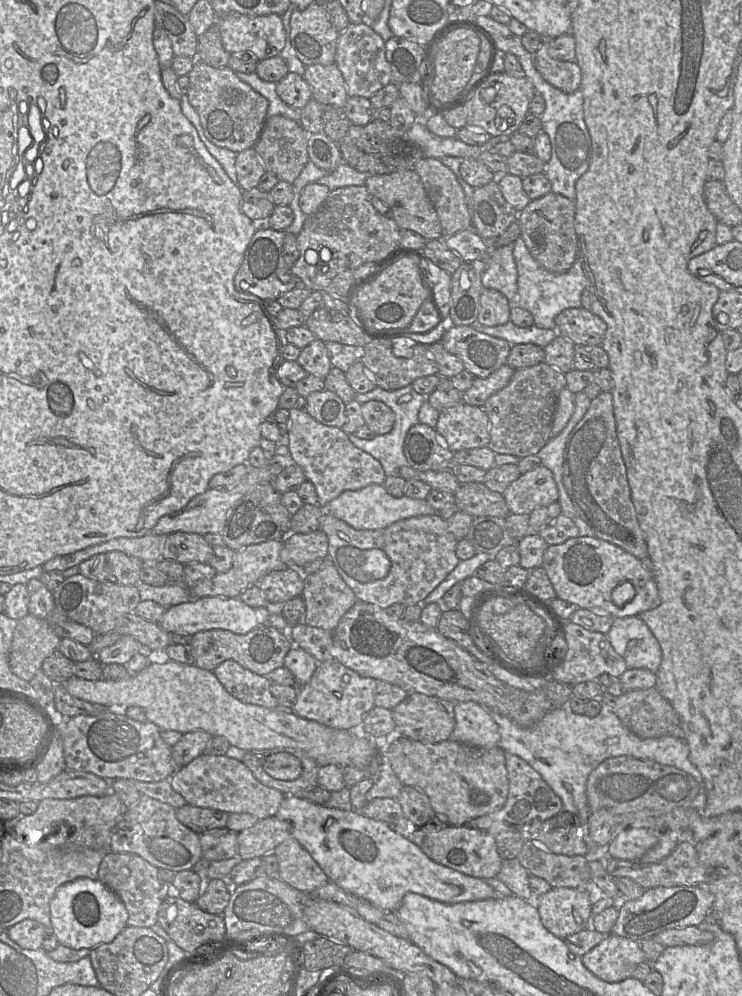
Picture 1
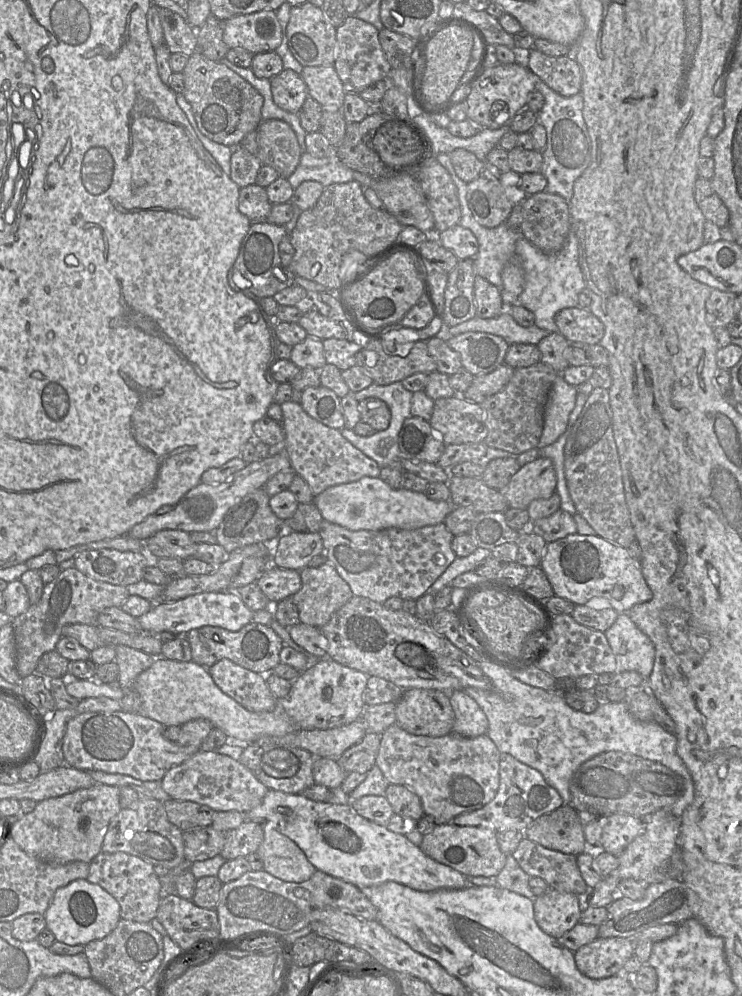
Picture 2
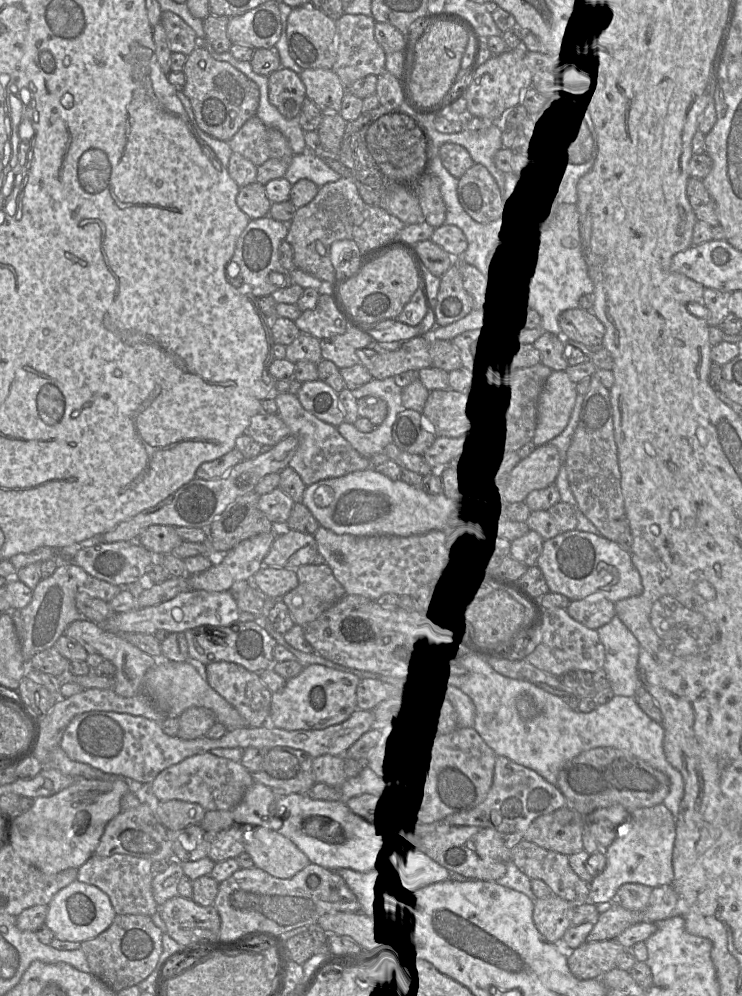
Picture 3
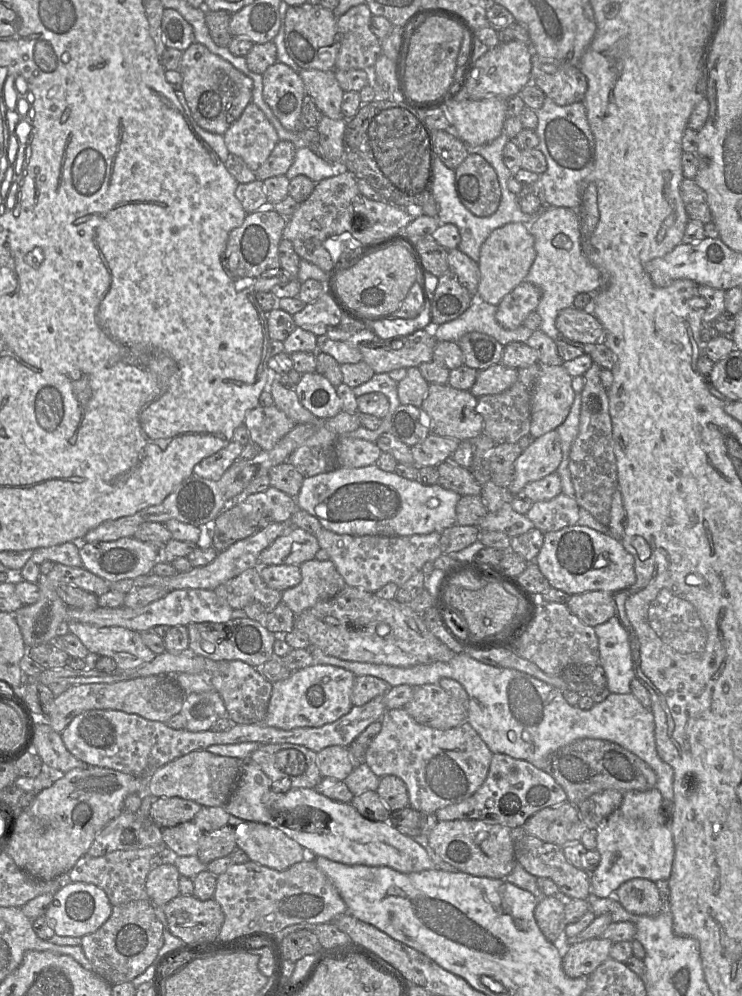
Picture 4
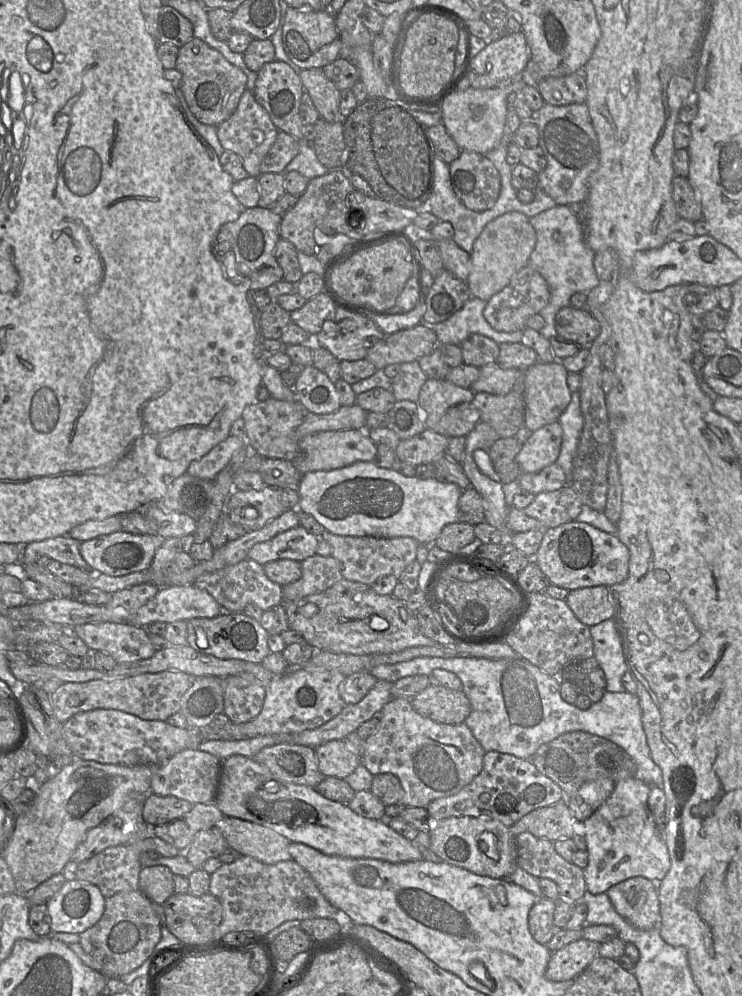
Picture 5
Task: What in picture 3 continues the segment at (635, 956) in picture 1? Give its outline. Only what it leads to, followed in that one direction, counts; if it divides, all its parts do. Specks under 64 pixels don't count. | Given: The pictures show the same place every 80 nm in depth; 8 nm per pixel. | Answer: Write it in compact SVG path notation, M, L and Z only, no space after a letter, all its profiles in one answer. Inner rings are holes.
M616 939L585 941L570 950L567 964L571 973L579 979L594 979L615 968L617 957L625 948Z

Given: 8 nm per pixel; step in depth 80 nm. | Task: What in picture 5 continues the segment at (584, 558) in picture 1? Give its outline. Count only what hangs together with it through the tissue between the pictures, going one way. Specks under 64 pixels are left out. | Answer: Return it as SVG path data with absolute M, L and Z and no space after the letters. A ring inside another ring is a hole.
M575 520L545 530L536 553L536 563L550 584L569 591L600 585L610 586L627 578L629 550L616 534L609 534Z

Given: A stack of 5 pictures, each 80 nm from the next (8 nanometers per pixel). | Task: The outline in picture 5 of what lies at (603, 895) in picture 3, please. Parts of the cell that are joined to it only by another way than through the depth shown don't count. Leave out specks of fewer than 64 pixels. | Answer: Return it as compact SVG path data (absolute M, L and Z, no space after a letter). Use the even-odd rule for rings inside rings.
M636 777L615 782L614 790L607 800L589 818L575 822L575 834L585 836L587 843L588 865L583 870L586 890L592 894L606 893L610 887L636 876L645 877L658 886L668 873L671 865L669 851L648 808L650 788Z

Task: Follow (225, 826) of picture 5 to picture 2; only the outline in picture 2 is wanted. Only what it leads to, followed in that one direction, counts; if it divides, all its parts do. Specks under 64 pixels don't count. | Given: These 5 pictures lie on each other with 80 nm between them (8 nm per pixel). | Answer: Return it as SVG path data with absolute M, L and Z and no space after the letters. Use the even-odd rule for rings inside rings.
M264 826L264 838L255 853L261 858L263 870L285 882L304 882L317 870L300 847L277 829Z

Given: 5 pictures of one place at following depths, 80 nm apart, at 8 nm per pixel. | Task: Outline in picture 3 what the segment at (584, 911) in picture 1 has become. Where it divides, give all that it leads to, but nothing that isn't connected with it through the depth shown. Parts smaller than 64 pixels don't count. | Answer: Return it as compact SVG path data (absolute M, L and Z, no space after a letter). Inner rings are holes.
M552 893L533 901L533 922L538 931L551 943L561 939L572 925L574 903Z

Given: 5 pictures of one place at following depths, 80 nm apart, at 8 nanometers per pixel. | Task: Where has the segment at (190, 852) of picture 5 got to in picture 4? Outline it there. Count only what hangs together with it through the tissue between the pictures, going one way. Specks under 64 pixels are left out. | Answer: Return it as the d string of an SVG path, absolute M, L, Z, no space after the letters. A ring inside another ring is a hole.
M227 825L205 833L200 839L196 856L207 865L217 858L228 856L236 847L234 829Z

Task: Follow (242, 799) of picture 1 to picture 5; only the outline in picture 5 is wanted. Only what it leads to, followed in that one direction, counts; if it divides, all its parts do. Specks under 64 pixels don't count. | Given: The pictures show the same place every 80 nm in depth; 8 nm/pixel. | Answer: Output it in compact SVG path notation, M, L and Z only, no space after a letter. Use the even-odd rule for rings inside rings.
M188 748L176 753L166 763L157 766L151 779L150 790L160 796L175 796L190 803L214 803L222 760L201 751L198 748Z

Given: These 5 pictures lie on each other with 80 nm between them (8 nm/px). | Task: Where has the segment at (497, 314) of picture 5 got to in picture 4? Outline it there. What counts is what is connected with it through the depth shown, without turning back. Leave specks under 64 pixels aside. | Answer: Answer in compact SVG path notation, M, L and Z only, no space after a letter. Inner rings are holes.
M527 281L521 282L497 305L497 322L505 329L518 328L529 313L536 311L540 297L536 286Z

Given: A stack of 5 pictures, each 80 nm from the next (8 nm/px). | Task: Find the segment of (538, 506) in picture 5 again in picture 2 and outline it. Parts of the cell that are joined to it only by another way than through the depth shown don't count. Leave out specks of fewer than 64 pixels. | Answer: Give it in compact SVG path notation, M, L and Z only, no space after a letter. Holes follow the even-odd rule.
M562 508L548 517L530 521L528 529L541 536L547 543L577 533L573 516Z

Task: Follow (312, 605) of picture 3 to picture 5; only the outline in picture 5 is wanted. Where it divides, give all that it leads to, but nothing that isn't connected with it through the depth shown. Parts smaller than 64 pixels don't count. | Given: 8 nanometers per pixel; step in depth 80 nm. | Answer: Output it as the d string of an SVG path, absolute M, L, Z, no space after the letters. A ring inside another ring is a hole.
M315 554L300 563L302 575L299 580L282 587L283 601L296 601L323 592L343 579L339 563L332 555Z

